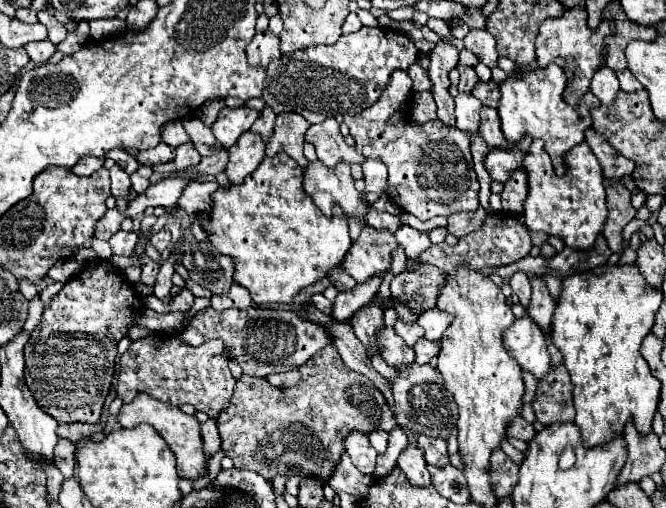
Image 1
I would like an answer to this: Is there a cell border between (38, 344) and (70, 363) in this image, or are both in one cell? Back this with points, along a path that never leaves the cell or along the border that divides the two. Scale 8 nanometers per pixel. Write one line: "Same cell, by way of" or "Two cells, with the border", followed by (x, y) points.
Same cell, by way of (52, 357)

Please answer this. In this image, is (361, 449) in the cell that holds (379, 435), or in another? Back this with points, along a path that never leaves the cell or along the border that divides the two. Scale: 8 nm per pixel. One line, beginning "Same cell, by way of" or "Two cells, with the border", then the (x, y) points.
Two cells, with the border (368, 435), (368, 439), (371, 443), (371, 446), (375, 448), (378, 454)

